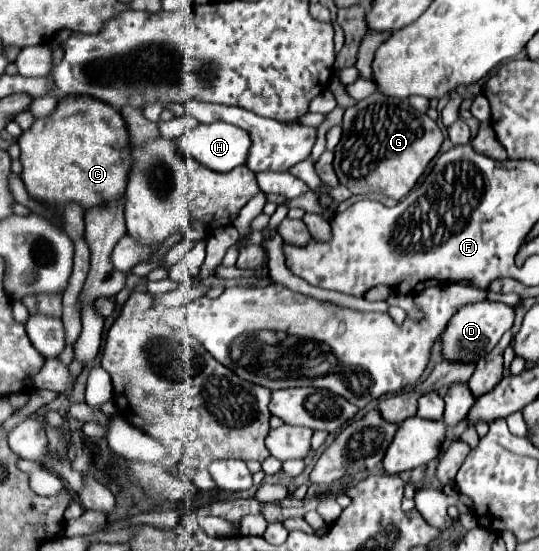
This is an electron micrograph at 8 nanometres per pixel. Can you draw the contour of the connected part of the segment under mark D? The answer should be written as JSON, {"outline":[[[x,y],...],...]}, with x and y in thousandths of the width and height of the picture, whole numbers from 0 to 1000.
{"outline":[[[885,548],[874,555],[859,555],[829,588],[822,613],[822,642],[833,653],[863,653],[863,657],[885,657],[904,639],[911,639],[929,610],[948,599],[955,581],[955,559],[933,548]]]}

